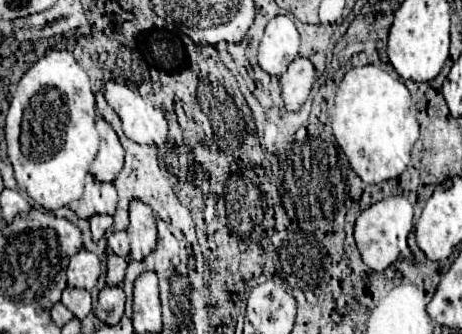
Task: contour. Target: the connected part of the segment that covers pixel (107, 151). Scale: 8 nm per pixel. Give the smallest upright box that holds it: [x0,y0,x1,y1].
[90,119,124,183]

